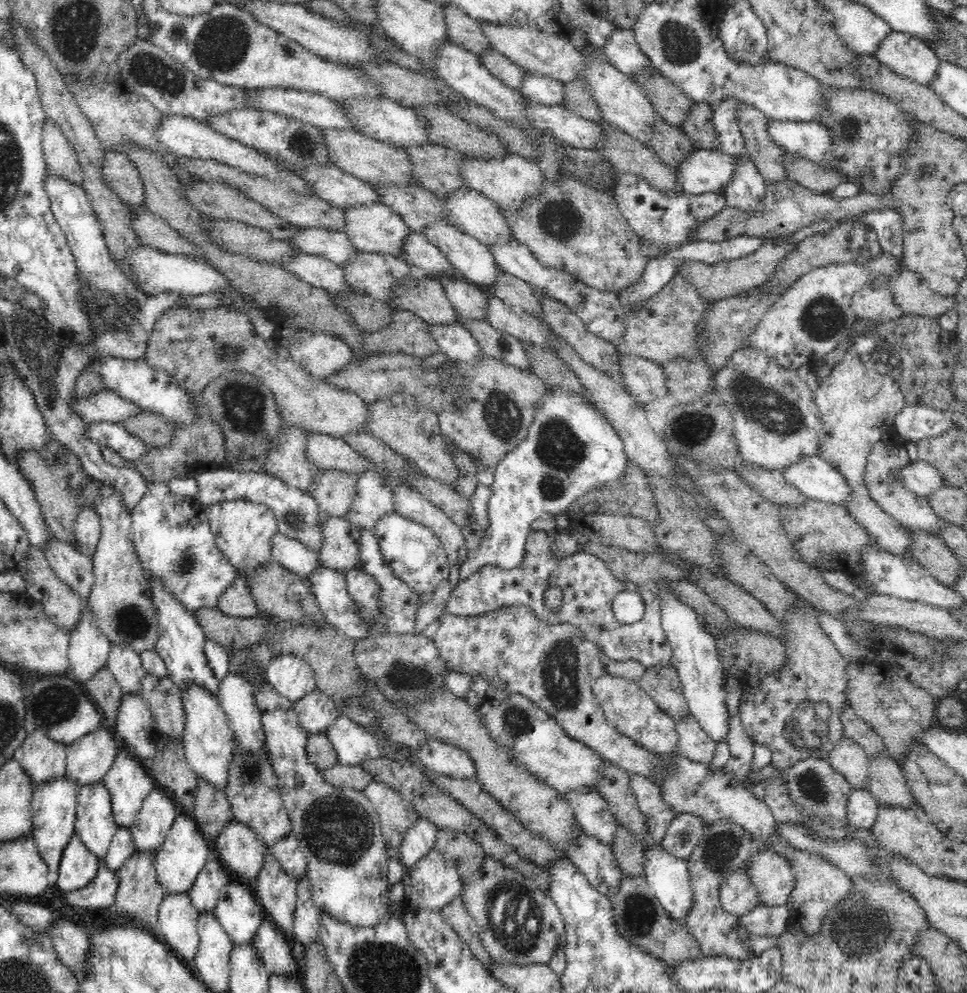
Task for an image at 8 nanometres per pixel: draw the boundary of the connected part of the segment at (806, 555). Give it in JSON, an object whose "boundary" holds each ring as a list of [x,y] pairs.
{"boundary":[[[805,497],[804,502],[795,506],[780,505],[780,520],[792,545],[808,564],[821,572],[842,570],[846,574],[855,574],[852,579],[856,588],[858,591],[864,588],[862,550],[872,546],[875,539],[854,519],[846,506]]]}

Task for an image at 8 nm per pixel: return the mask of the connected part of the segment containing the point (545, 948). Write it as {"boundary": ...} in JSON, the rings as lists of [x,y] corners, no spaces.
{"boundary":[[[487,855],[482,862],[482,868],[476,872],[474,880],[470,884],[463,885],[461,893],[463,903],[470,916],[481,928],[483,945],[495,962],[500,964],[549,964],[565,934],[565,922],[551,896],[540,891],[534,880],[514,868],[503,865],[502,861],[496,860],[493,856]]]}

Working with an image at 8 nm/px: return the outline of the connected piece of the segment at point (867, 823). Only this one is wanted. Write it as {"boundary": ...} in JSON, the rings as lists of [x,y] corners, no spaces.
{"boundary":[[[858,788],[850,792],[847,804],[847,822],[856,830],[872,830],[878,818],[880,805],[868,788]]]}

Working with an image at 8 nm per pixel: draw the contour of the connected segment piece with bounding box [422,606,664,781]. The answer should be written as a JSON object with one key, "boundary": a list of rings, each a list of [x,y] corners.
{"boundary":[[[526,606],[499,609],[480,617],[462,617],[445,613],[424,629],[422,634],[438,648],[441,659],[446,662],[450,670],[478,675],[490,685],[498,687],[500,691],[508,691],[529,698],[536,706],[543,708],[551,717],[554,717],[566,734],[588,746],[606,762],[619,766],[631,777],[645,776],[654,781],[656,776],[664,772],[664,769],[660,767],[661,758],[656,753],[650,753],[641,748],[630,738],[618,732],[618,729],[606,720],[601,704],[592,691],[592,684],[598,678],[607,675],[638,683],[646,670],[642,663],[634,660],[624,663],[612,660],[602,653],[598,645],[588,641],[578,627],[570,623],[546,625]]]}

